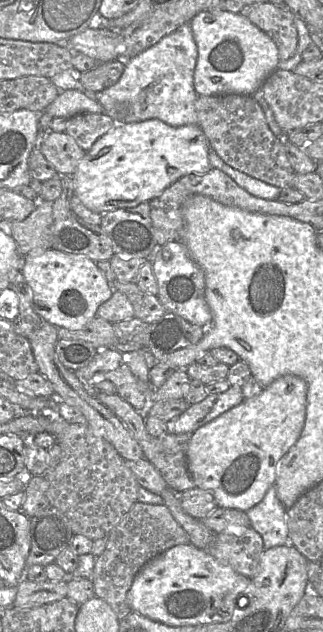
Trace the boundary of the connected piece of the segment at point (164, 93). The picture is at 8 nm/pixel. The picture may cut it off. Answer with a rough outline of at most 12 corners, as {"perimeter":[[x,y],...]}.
{"perimeter":[[190,23],[96,93],[116,124],[198,124]]}

